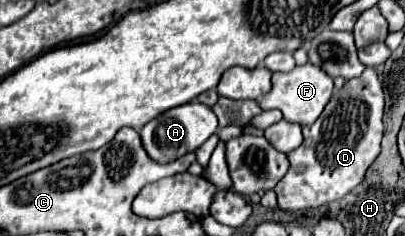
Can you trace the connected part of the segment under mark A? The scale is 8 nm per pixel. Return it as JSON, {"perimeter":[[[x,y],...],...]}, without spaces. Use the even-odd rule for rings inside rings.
{"perimeter":[[[195,100],[195,102],[189,102],[185,106],[167,110],[159,118],[153,118],[151,122],[147,122],[141,130],[141,140],[143,140],[147,154],[153,160],[171,162],[187,152],[197,150],[211,134],[215,134],[215,130],[217,130],[217,118],[215,118],[213,110]]]}

